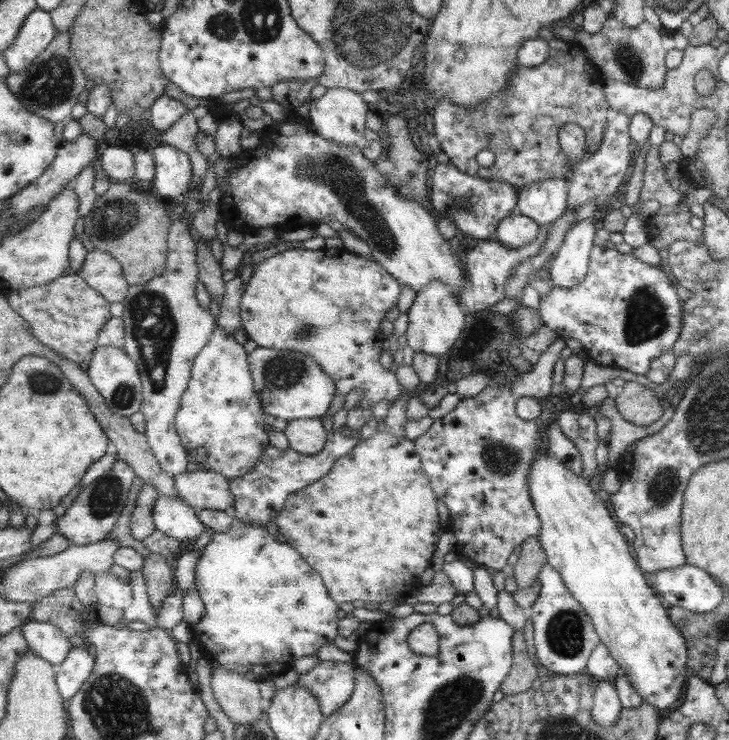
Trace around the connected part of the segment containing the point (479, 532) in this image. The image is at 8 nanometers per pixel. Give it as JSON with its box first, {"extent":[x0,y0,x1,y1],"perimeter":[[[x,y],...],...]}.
{"extent":[414,336,565,571],"perimeter":[[[557,336],[537,362],[532,364],[530,371],[517,373],[514,380],[503,382],[503,387],[491,385],[474,398],[462,399],[457,409],[443,418],[435,419],[427,432],[414,440],[433,490],[449,510],[447,528],[458,539],[455,552],[460,557],[471,557],[478,566],[500,571],[507,563],[508,556],[512,555],[513,548],[523,544],[527,538],[536,538],[540,534],[540,519],[528,492],[528,470],[539,451],[541,428],[537,428],[533,419],[525,420],[525,416],[517,412],[517,404],[521,404],[521,397],[531,397],[539,403],[550,394],[552,367],[559,359],[559,351],[565,347],[564,339]]]}

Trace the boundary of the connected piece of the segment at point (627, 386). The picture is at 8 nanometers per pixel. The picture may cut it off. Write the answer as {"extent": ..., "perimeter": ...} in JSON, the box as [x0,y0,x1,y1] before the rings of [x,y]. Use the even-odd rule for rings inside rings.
{"extent":[614,381,662,427],"perimeter":[[[625,381],[614,400],[615,409],[623,419],[642,427],[662,416],[659,402],[650,389],[633,381]]]}

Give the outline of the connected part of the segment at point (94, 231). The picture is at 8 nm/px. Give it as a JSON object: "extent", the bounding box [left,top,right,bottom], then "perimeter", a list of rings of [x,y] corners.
{"extent":[84,181,172,288],"perimeter":[[[117,181],[113,182],[112,187],[104,195],[98,197],[92,211],[84,216],[85,233],[95,248],[116,257],[124,268],[124,276],[129,284],[140,288],[163,275],[168,260],[168,234],[172,224],[167,210],[161,206],[161,199],[156,191],[143,192],[136,187],[127,186],[127,182]]]}

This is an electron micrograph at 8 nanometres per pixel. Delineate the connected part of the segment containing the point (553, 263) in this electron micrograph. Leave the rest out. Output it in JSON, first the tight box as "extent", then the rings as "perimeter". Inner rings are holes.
{"extent":[549,220,594,289],"perimeter":[[[594,220],[577,221],[564,234],[561,246],[549,261],[549,282],[559,289],[571,288],[583,281],[593,246]]]}

